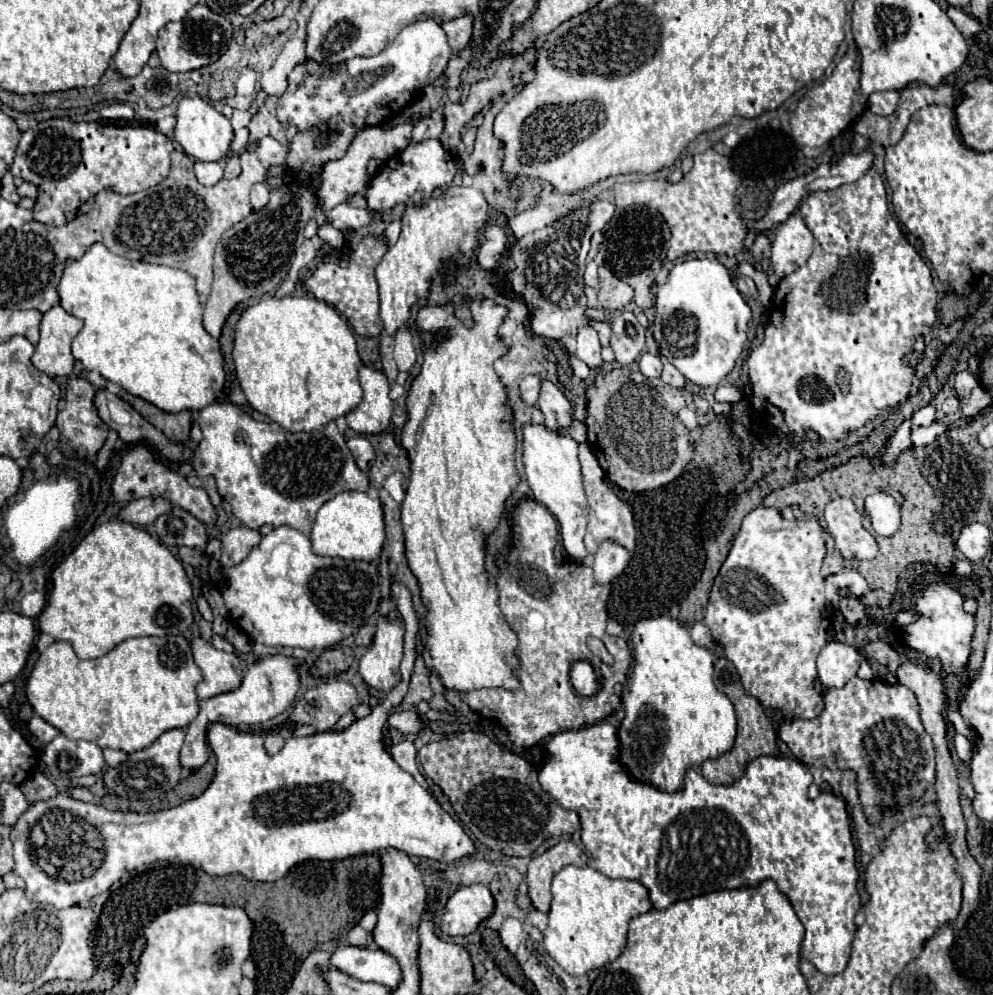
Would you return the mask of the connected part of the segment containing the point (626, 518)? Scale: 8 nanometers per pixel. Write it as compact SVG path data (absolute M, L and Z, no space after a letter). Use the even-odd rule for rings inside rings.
M583 442L579 444L579 462L581 462L581 470L583 470L583 486L585 486L585 494L589 500L589 526L587 526L587 534L585 534L585 546L589 554L595 554L599 544L605 540L611 540L615 544L625 546L630 552L634 551L636 545L636 527L631 508L625 500L621 500L607 484L605 484L605 474L599 466L599 460L591 454L589 444Z

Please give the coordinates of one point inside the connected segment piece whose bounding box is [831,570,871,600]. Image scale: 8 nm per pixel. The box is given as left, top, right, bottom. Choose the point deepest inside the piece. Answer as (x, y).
(853, 581)

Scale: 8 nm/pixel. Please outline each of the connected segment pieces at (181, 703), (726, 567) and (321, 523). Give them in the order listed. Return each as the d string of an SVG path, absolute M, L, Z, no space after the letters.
M183 636L127 638L95 660L77 658L69 642L53 642L45 652L41 652L29 676L27 700L45 722L55 726L69 740L87 740L101 748L117 748L133 754L151 746L163 732L185 728L195 718L199 712L195 686L199 682L201 670L193 662L189 642Z
M759 506L759 508L751 510L745 516L739 534L733 540L731 552L729 552L727 560L723 562L723 566L721 566L717 578L715 578L715 584L713 584L711 596L709 596L709 604L707 604L707 612L705 612L705 618L703 618L705 624L711 630L713 640L723 646L727 660L731 660L735 664L745 692L749 692L751 696L755 696L765 708L777 708L777 710L783 710L787 716L795 716L795 718L815 718L823 710L821 694L815 690L815 684L813 684L815 678L817 678L815 660L817 660L819 650L827 644L827 626L829 626L829 613L825 606L825 579L819 574L821 564L823 564L823 556L825 556L825 534L823 534L821 524L815 518L811 518L811 520L809 518L803 518L803 520L791 520L789 522L789 520L783 520L781 514L779 514L779 510L773 510L773 508Z
M341 492L325 502L315 518L311 530L313 552L319 556L337 556L345 560L371 562L379 558L385 542L385 522L379 498L371 498L365 492Z

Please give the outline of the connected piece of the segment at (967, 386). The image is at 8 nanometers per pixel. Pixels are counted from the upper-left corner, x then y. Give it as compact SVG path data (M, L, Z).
M963 370L957 374L957 394L959 398L969 398L971 390L977 386L977 378L969 372L969 370Z

